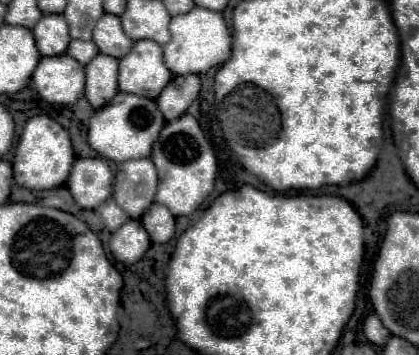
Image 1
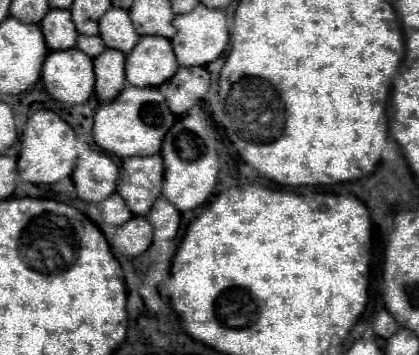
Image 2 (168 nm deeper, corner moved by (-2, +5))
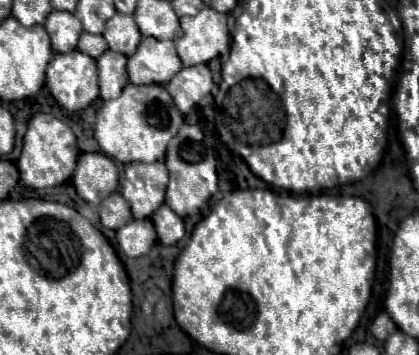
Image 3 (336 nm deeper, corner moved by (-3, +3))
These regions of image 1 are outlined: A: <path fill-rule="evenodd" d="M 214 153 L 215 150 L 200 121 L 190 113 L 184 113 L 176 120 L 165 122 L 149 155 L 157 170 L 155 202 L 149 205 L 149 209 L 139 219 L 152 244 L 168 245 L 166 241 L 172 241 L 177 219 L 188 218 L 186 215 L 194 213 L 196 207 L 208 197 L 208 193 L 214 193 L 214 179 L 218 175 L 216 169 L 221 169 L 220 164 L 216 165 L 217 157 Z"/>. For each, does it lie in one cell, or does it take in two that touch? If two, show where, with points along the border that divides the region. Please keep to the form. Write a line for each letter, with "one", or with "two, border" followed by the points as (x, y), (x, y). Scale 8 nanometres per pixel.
A: two, border (154, 202), (162, 204), (177, 218)

